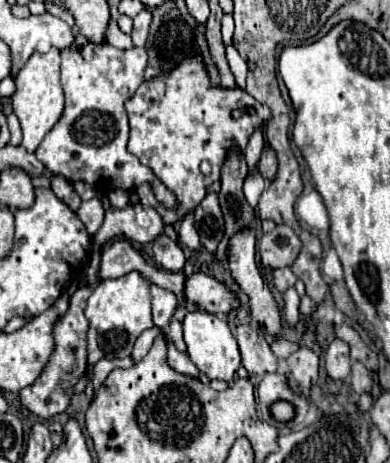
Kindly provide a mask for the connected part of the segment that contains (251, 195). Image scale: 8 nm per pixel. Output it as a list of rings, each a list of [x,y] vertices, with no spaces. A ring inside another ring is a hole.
[[[258,170],[252,176],[248,176],[248,180],[244,182],[244,196],[250,206],[254,206],[254,208],[258,206],[258,200],[260,200],[260,194],[264,188],[266,188],[266,180],[260,176]]]

